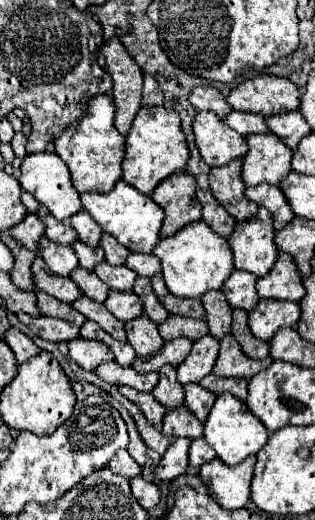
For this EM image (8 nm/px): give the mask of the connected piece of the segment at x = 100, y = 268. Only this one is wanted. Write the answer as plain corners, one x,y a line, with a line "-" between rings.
101,261
101,263
93,269
93,273
97,273
97,277
99,277
101,281
105,281
105,283
107,283
111,289
115,289
115,291
131,291
131,289
133,289
133,283
135,283
135,279
137,279
137,273
131,271
129,267
125,267
125,265
113,267
113,265
109,265
107,261

